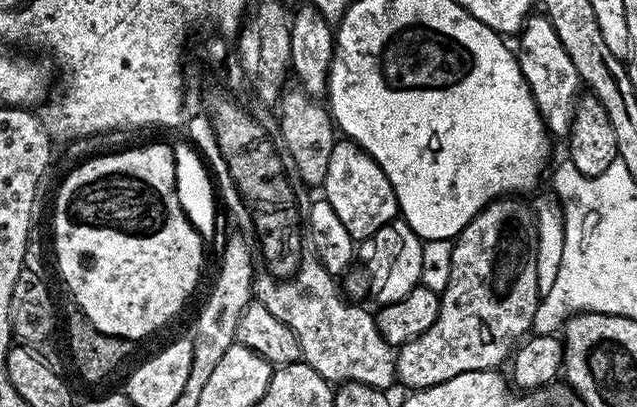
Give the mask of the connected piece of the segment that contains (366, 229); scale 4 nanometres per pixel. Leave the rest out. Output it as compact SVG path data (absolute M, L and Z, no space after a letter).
M337 140L334 144L323 193L324 201L335 208L335 216L339 216L343 228L347 228L355 240L371 236L399 214L397 197L383 168L379 168L379 164L367 151L348 140Z

